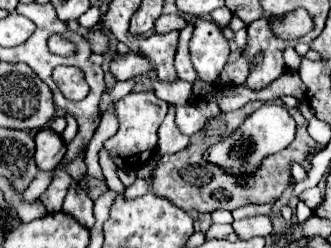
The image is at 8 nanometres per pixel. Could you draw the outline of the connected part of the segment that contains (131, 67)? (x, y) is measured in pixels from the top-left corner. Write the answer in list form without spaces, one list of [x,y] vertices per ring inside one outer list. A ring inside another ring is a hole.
[[[118,54],[108,62],[108,68],[116,80],[130,80],[138,74],[146,74],[152,70],[148,60],[144,60],[140,54]]]

